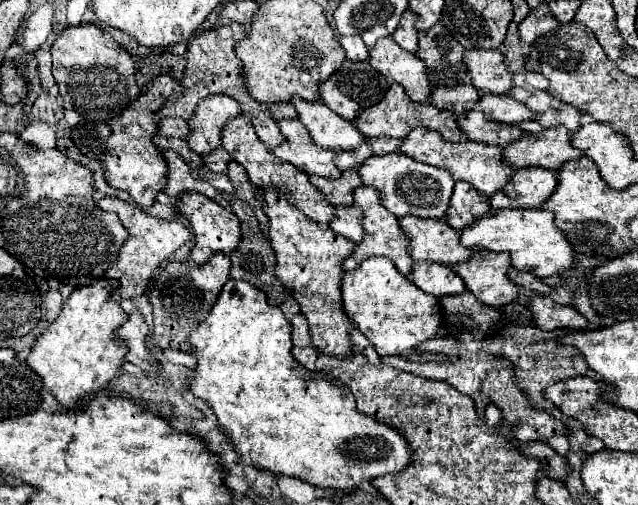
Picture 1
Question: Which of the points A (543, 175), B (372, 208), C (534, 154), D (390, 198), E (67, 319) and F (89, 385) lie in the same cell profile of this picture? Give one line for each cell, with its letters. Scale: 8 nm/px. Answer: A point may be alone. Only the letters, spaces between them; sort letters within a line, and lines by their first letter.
A
B
C
D
E F

